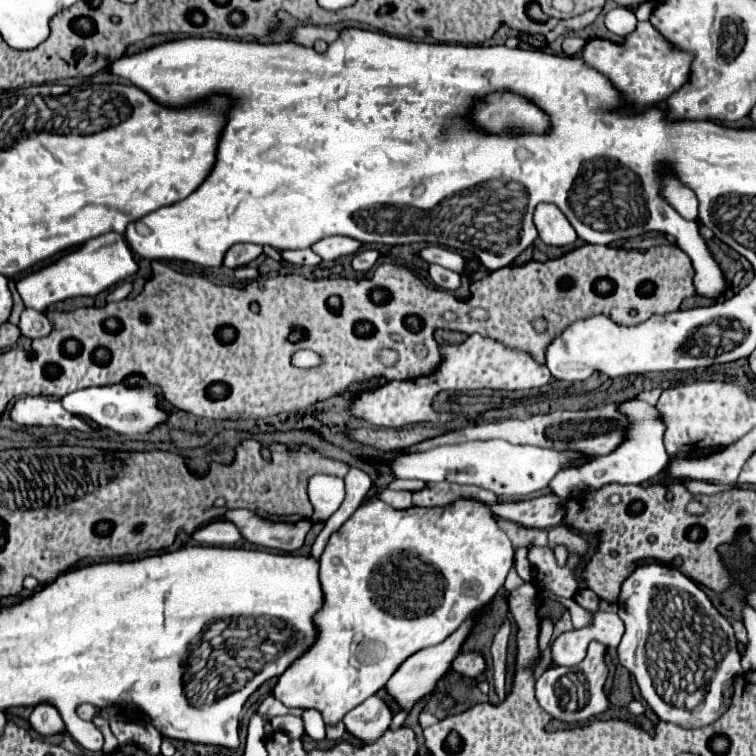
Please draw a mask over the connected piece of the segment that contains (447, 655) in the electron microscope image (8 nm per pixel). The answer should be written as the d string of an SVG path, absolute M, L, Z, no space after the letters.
M468 619L466 623L462 623L462 627L460 627L458 631L454 631L454 635L450 635L450 637L446 639L446 643L440 643L440 645L434 645L434 647L428 647L428 649L422 649L422 651L418 651L416 655L412 655L410 659L406 659L406 661L398 667L398 671L396 671L396 673L392 675L392 679L386 683L386 691L388 691L392 697L396 697L398 705L400 705L402 709L408 709L408 711L410 711L412 705L414 705L420 697L424 697L426 693L430 693L430 691L434 689L436 681L448 671L452 659L458 655L460 645L464 643L464 639L466 639L468 633L470 633L470 627L472 627L472 619Z

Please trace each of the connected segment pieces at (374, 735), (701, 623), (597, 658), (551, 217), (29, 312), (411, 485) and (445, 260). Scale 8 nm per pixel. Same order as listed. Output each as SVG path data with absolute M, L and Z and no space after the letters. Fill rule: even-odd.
M378 695L368 697L356 709L344 715L346 729L364 743L376 741L390 727L390 721L392 721L392 709Z
M658 563L640 565L622 585L618 615L626 625L626 633L618 645L618 661L636 677L642 697L662 721L670 721L686 729L704 727L716 721L730 707L732 679L742 671L734 629L714 609L706 593L694 581ZM688 697L696 697L692 709L686 707Z
M592 641L588 647L588 655L582 663L574 667L560 667L560 665L548 667L544 675L536 681L536 699L540 707L546 713L550 713L554 719L560 719L566 723L586 721L592 715L604 713L610 705L604 693L604 681L608 677L608 667L604 663L604 651L606 647L602 643Z
M540 203L534 211L534 225L538 229L538 237L546 245L562 247L576 241L576 231L564 217L564 213L554 207L554 203Z
M24 309L20 317L20 331L24 337L36 339L36 337L46 337L52 333L52 323L46 317L46 313L36 311L36 309Z
M394 479L388 489L394 489L394 491L422 491L426 487L426 483L422 481L402 481L402 479Z
M426 247L422 253L420 253L428 263L436 263L436 265L442 265L458 275L464 275L468 273L468 261L452 251L452 249L446 249L446 247Z

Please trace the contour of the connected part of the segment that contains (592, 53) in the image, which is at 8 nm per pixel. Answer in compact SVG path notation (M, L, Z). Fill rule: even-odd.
M638 23L638 27L626 35L626 43L618 45L608 39L590 39L582 51L586 65L606 75L622 95L620 113L642 113L666 101L674 91L682 89L690 79L690 53L674 49L668 39L658 35L658 29L650 23Z

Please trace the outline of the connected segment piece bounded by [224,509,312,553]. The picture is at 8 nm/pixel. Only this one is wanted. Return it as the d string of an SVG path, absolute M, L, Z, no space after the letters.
M230 509L226 511L224 519L232 521L242 537L252 545L278 553L296 553L302 547L308 529L312 527L312 521L274 523L258 517L254 511L248 509Z

